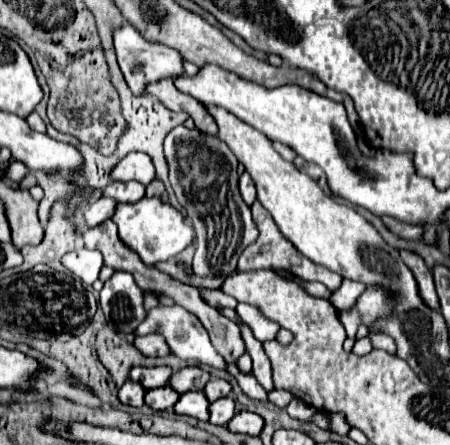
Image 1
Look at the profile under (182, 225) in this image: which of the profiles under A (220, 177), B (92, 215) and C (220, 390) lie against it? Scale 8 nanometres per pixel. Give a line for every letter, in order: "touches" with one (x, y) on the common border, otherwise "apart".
A: touches (193, 229)
B: touches (114, 210)
C: apart

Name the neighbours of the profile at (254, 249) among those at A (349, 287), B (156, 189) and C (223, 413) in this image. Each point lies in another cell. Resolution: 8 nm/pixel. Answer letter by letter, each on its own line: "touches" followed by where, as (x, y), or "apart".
A: touches (339, 286)
B: apart
C: apart

